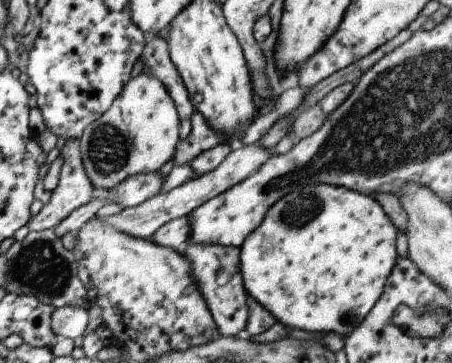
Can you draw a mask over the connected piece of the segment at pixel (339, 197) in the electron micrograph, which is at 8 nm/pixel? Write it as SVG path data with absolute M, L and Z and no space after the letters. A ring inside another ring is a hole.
M310 184L299 187L277 199L264 214L262 221L253 229L239 247L239 268L242 287L245 293L266 311L269 311L287 329L302 329L310 333L347 335L366 317L380 297L383 285L390 270L394 267L397 255L394 247L397 229L380 207L368 194L363 194L344 186L330 184Z

